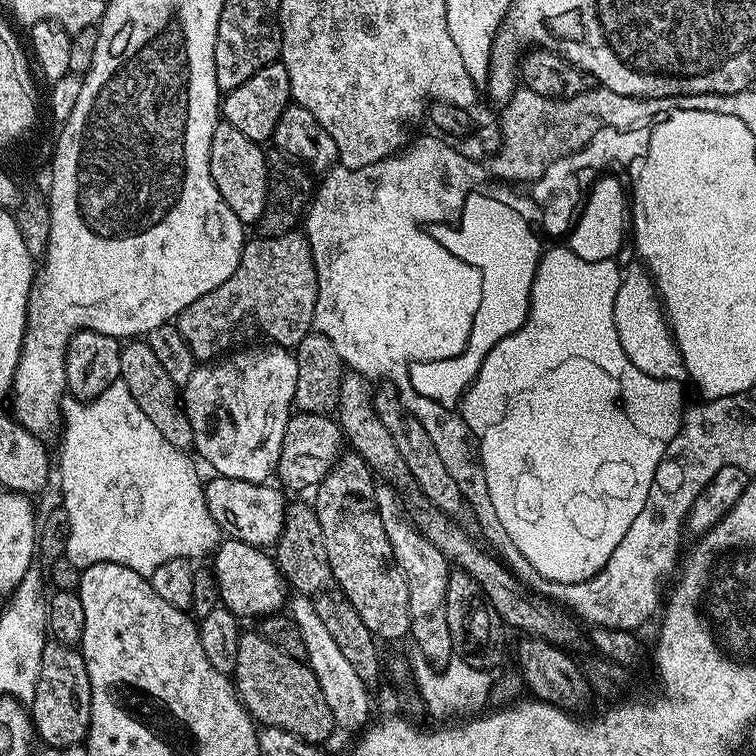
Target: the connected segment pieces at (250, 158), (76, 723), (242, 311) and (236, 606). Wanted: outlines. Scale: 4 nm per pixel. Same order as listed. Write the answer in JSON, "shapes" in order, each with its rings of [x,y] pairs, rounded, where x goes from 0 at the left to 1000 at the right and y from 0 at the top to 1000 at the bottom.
{"shapes":[[[[300,161],[287,164],[283,183],[278,188],[278,230],[283,235],[283,246],[288,246],[288,257],[294,257],[299,272],[310,278],[310,283],[324,299],[337,298],[343,292],[354,259],[354,214],[352,201],[344,196],[348,194],[340,187],[325,183],[320,172]]],[[[73,844],[65,845],[56,860],[48,917],[40,925],[40,946],[46,970],[63,987],[110,985],[116,972],[120,933],[119,897],[111,864],[104,856],[81,851]]],[[[401,306],[374,307],[372,312],[351,312],[329,316],[323,324],[315,357],[294,373],[278,389],[267,389],[235,419],[235,433],[246,458],[265,479],[280,479],[292,470],[291,434],[296,439],[323,439],[333,423],[354,434],[356,451],[382,463],[390,462],[399,447],[414,438],[413,403],[417,392],[413,345],[409,343],[409,321]]],[[[316,712],[298,713],[283,731],[286,751],[291,755],[288,765],[290,792],[295,803],[303,804],[313,816],[339,815],[337,817],[360,817],[376,799],[378,769],[370,747],[348,724],[324,720]]]]}

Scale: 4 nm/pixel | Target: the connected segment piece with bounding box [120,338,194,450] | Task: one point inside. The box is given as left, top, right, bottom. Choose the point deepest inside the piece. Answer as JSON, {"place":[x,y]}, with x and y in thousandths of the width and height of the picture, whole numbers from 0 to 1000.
{"place":[208,522]}

